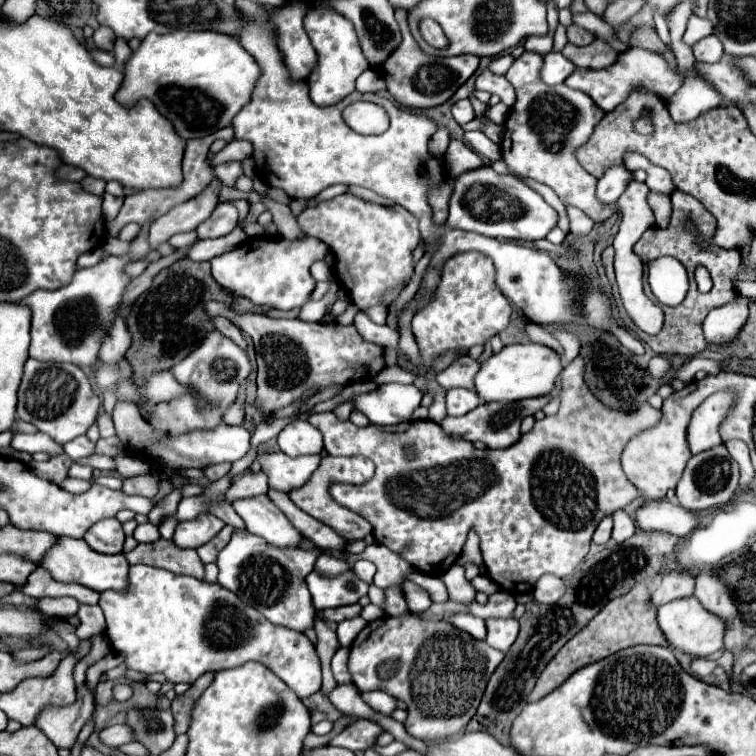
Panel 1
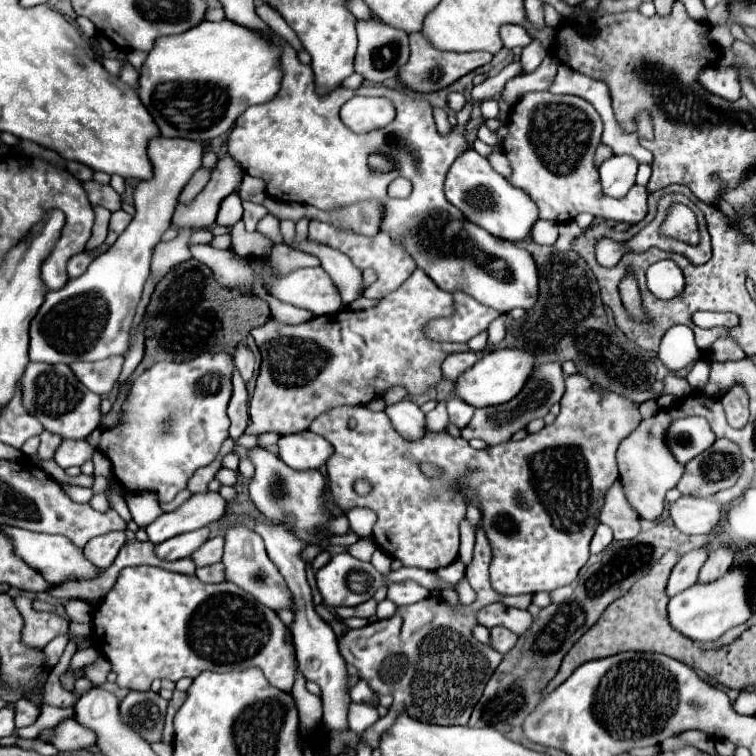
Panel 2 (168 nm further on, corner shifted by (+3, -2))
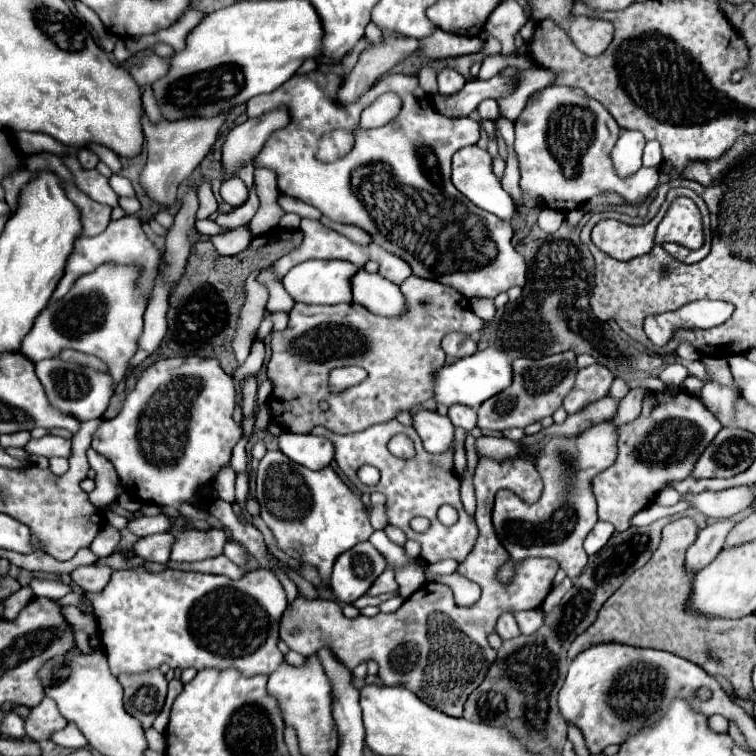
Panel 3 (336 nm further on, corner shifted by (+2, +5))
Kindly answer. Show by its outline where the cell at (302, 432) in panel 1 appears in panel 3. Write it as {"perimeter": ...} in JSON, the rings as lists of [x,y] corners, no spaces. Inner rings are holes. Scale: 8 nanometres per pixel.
{"perimeter":[[[282,432],[278,436],[278,444],[280,444],[280,450],[290,460],[294,460],[310,470],[320,470],[320,468],[328,466],[334,458],[334,446],[324,436]]]}

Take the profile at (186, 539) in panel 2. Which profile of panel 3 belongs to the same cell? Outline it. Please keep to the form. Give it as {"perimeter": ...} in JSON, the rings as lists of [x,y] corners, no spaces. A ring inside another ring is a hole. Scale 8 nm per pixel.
{"perimeter":[[[152,534],[152,536],[144,536],[136,542],[134,546],[134,554],[142,556],[146,560],[152,562],[168,562],[170,560],[170,546],[174,544],[174,536],[172,534]]]}

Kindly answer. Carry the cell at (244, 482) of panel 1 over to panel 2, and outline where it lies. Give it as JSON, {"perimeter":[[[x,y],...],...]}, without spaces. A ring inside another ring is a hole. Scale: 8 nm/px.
{"perimeter":[[[197,493],[173,513],[163,513],[159,519],[145,527],[151,543],[167,541],[179,533],[201,529],[223,517],[227,501],[219,493]]]}

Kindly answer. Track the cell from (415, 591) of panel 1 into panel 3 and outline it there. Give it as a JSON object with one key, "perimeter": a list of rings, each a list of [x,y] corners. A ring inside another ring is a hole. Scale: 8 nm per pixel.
{"perimeter":[[[384,570],[384,572],[376,578],[374,586],[368,590],[368,594],[372,594],[372,596],[384,594],[384,592],[394,592],[394,594],[398,594],[398,582],[394,580],[394,572],[392,572],[392,570]]]}

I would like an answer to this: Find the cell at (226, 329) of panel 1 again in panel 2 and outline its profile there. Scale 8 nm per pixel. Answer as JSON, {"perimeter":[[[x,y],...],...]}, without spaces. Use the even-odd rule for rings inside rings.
{"perimeter":[[[239,345],[239,347],[237,347],[237,351],[235,351],[233,361],[235,361],[235,367],[239,369],[239,373],[241,373],[243,381],[245,381],[245,383],[249,383],[249,379],[253,377],[253,365],[255,365],[253,353],[251,353],[249,349],[245,349],[243,345]]]}

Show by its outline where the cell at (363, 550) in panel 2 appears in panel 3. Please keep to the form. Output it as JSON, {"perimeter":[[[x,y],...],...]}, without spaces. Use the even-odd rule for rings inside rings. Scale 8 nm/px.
{"perimeter":[[[386,562],[386,568],[388,570],[394,570],[396,574],[396,582],[400,584],[400,594],[402,598],[408,598],[410,594],[414,594],[426,580],[424,580],[424,572],[418,564],[406,564],[406,566],[400,566],[400,568],[394,568]]]}

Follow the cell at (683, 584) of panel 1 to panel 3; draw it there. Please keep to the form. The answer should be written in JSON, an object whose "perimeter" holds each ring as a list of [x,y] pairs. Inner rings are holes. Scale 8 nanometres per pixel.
{"perimeter":[[[722,520],[722,522],[716,522],[712,526],[700,530],[698,532],[698,540],[686,552],[686,570],[696,574],[706,564],[710,564],[710,560],[714,560],[714,556],[718,556],[718,552],[722,550],[724,538],[732,530],[734,524],[736,522]]]}

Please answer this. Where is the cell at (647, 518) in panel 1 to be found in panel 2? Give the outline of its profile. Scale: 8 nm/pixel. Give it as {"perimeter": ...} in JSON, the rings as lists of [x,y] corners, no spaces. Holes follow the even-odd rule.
{"perimeter":[[[693,495],[679,497],[675,503],[669,505],[669,511],[677,529],[687,535],[711,533],[723,517],[723,505]]]}

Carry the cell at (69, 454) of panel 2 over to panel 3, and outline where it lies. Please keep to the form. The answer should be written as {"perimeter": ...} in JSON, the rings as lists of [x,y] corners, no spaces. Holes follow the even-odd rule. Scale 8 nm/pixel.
{"perimeter":[[[48,434],[48,436],[40,438],[40,440],[30,440],[24,448],[30,454],[38,454],[38,456],[46,456],[46,458],[52,458],[52,456],[68,458],[70,452],[72,452],[70,440],[60,438],[60,436],[52,436],[52,434]]]}

